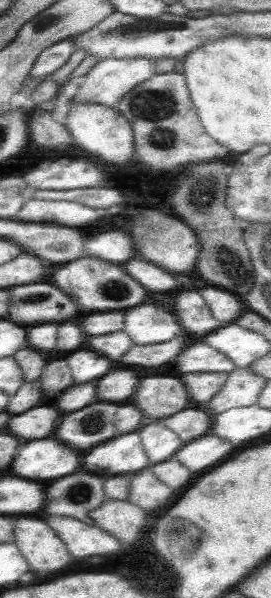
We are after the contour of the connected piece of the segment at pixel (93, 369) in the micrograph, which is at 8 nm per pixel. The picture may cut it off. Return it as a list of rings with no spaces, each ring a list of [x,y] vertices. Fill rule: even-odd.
[[[79,348],[79,352],[73,352],[71,356],[65,358],[71,380],[75,384],[83,384],[89,380],[95,380],[99,376],[103,376],[105,372],[109,372],[111,362],[107,358],[102,357],[86,348]]]

